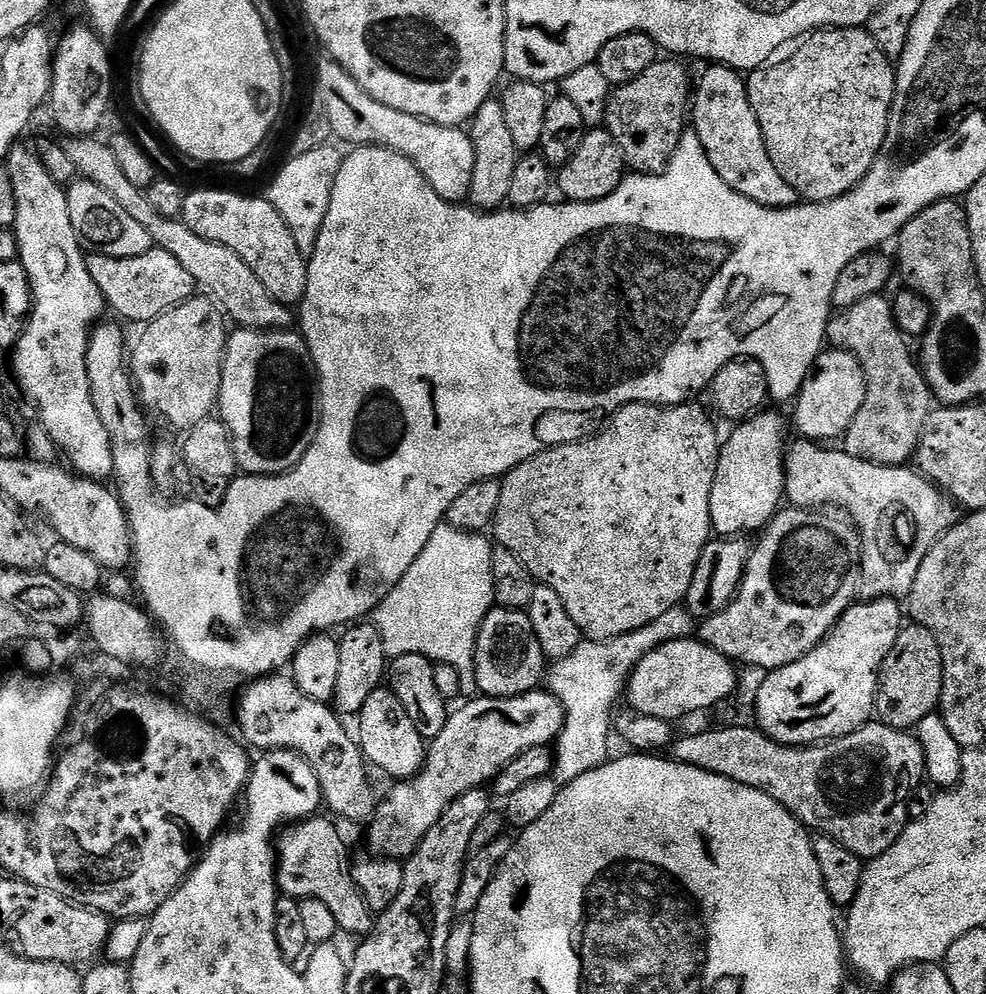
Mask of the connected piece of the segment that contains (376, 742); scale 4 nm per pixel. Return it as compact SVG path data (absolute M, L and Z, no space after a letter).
M378 687L374 690L374 694L370 694L370 698L366 698L366 706L362 706L362 710L358 713L359 720L360 732L358 731L358 743L364 752L365 761L373 769L381 768L386 775L393 776L393 781L396 782L410 780L419 772L424 764L426 741L423 736L418 734L414 722L410 722L410 714L406 714L406 706L402 706L402 702L394 695L391 687Z

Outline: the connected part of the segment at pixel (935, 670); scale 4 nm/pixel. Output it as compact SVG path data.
M909 623L900 629L898 642L894 642L894 650L886 654L886 662L880 668L880 685L876 687L875 719L891 728L915 729L922 718L939 709L943 681L942 650L938 650L934 634L930 634L930 630L918 623Z

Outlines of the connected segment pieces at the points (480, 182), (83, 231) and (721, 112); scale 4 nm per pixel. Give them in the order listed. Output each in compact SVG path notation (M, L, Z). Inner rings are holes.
M499 99L487 100L478 114L466 128L468 137L474 142L474 179L470 182L470 194L467 203L482 212L495 212L508 204L510 181L514 178L514 166L518 153L514 146L514 137L506 127L506 114Z
M77 178L67 185L66 191L70 226L74 226L74 234L89 253L110 258L138 258L138 254L146 254L154 246L150 234L146 234L139 222L134 222L134 218L130 218L130 214L126 214L126 210L102 190L102 186Z
M712 64L698 80L694 88L694 99L690 104L690 124L694 135L706 150L710 166L718 170L718 178L730 186L742 198L758 202L758 206L767 208L789 208L798 202L794 186L782 178L766 150L766 138L762 138L762 126L750 106L748 85L745 77L737 69L727 68L724 64Z

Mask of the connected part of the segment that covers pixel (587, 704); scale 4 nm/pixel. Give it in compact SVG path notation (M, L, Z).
M687 607L666 610L659 618L654 618L639 630L630 634L618 634L609 640L581 639L574 654L555 661L546 676L546 688L558 698L564 708L564 725L560 737L554 742L554 763L552 776L557 785L571 786L574 778L582 778L590 770L600 768L609 759L608 735L613 735L614 709L616 699L625 695L628 679L632 672L650 654L666 642L689 639L697 631L697 617L692 616Z

